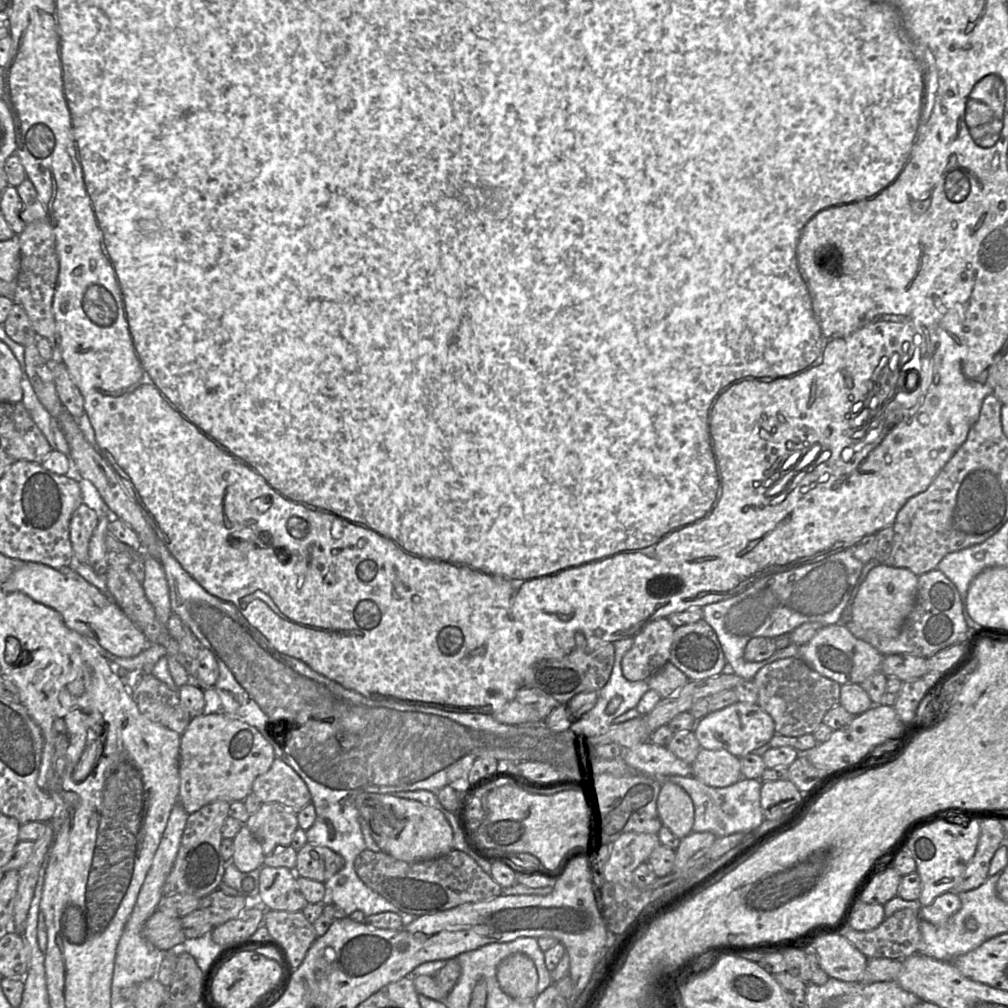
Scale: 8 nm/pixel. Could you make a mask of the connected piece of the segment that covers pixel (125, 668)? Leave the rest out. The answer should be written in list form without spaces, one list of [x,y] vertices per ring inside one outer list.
[[[95,639],[88,640],[108,661],[109,665],[115,668],[115,674],[120,677],[130,671],[142,671],[143,675],[152,674],[156,662],[167,655],[167,650],[164,646],[148,643],[147,647],[139,655],[132,658],[122,658],[105,650]]]

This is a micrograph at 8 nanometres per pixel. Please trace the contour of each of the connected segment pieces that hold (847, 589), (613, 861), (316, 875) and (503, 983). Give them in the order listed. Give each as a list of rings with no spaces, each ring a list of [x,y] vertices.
[[[843,549],[819,561],[807,561],[767,574],[733,597],[702,607],[703,619],[718,637],[727,669],[744,680],[753,680],[761,668],[776,660],[800,658],[801,646],[796,644],[776,650],[771,657],[760,662],[747,661],[744,653],[747,643],[755,637],[776,638],[809,622],[823,626],[839,623],[864,565],[849,549]]]
[[[627,832],[612,844],[610,858],[602,875],[606,882],[632,883],[634,870],[647,862],[653,850],[660,845],[658,834]]]
[[[307,842],[297,851],[295,869],[300,877],[326,882],[344,867],[344,859],[331,849]]]
[[[514,953],[503,959],[496,977],[504,993],[516,1000],[534,1000],[538,994],[537,969],[526,954]]]

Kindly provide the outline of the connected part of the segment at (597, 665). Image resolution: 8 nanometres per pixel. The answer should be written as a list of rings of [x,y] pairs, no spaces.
[[[582,633],[574,635],[575,648],[560,659],[539,661],[526,670],[523,687],[538,689],[558,704],[567,704],[575,695],[582,692],[598,691],[610,679],[614,666],[615,650],[612,642],[602,643],[594,650],[586,650]]]

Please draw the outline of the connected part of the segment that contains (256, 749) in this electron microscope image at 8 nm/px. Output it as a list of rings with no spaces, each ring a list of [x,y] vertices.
[[[221,711],[192,717],[180,739],[179,803],[190,815],[213,801],[243,801],[252,792],[254,780],[270,769],[275,758],[272,744],[248,723],[230,718]]]

